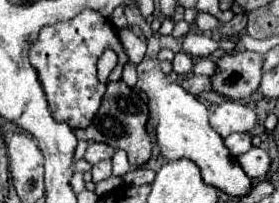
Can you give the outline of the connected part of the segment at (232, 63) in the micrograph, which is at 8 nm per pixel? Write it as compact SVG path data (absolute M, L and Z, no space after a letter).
M235 51L217 59L215 73L211 75L211 91L227 99L251 97L261 81L263 61L251 51Z

